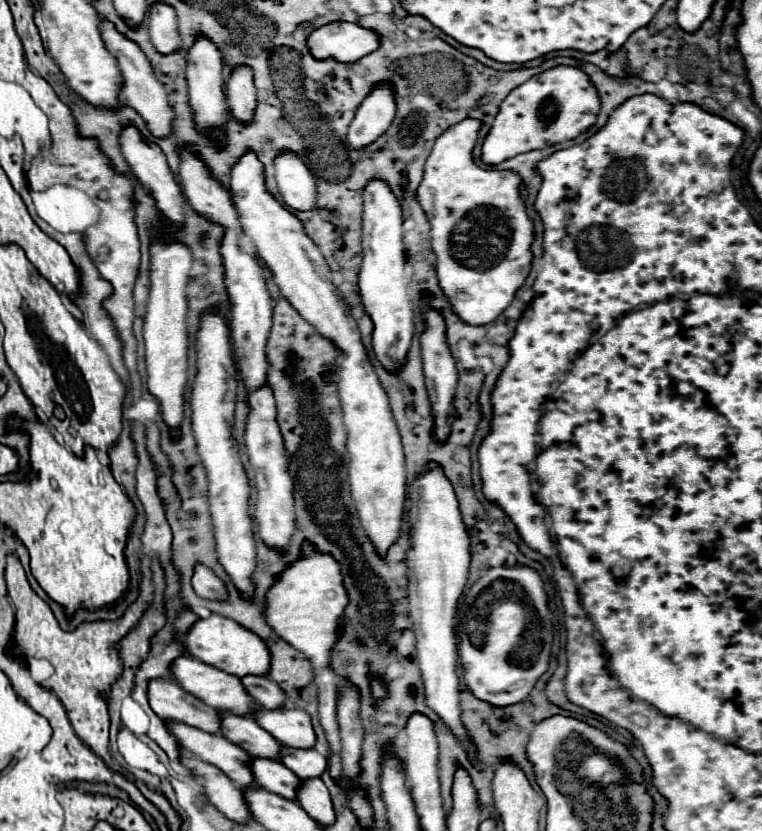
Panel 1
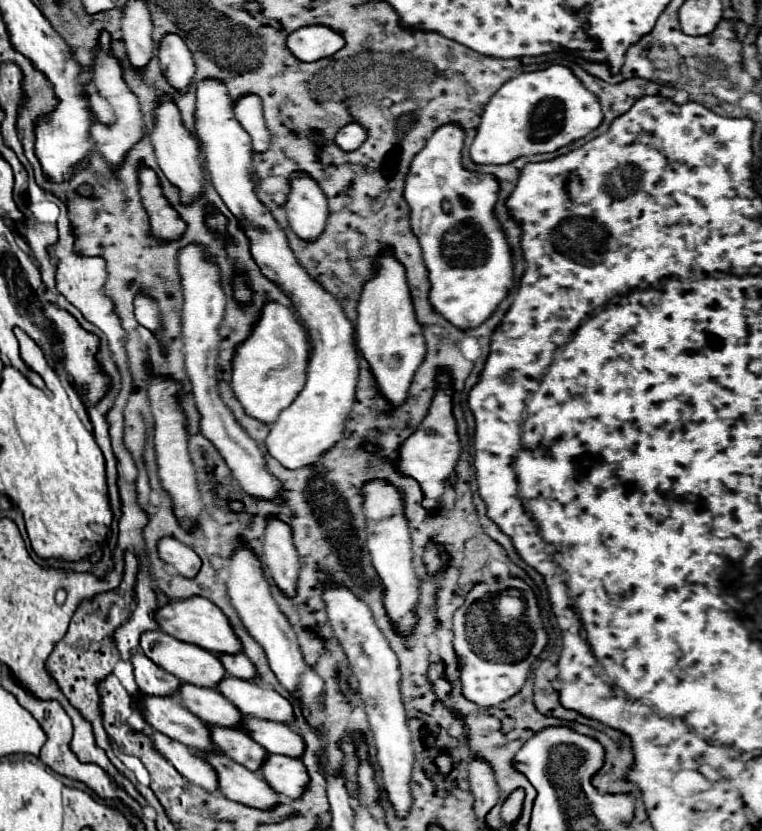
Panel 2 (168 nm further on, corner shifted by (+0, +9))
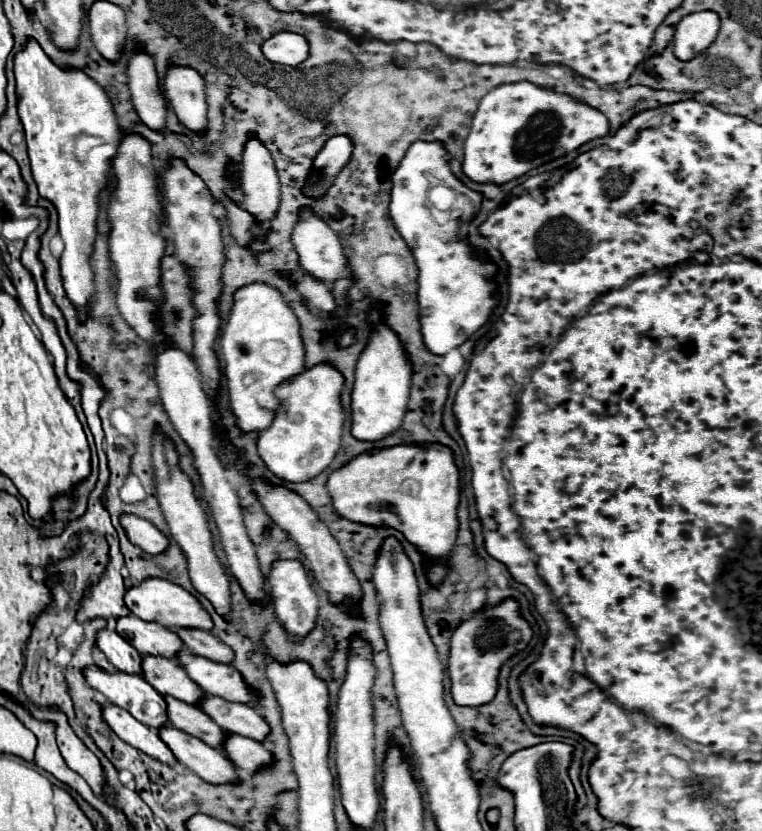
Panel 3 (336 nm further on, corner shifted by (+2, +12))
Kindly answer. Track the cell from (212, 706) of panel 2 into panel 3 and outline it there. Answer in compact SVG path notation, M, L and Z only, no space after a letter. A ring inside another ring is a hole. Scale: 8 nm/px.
M152 654L142 656L142 676L162 696L166 694L186 704L198 704L204 696L204 692L196 684L192 684L184 668L170 658L152 656Z

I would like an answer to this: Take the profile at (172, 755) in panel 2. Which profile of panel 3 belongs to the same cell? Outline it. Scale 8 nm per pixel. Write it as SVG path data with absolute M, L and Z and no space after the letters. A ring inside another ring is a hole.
M102 704L100 706L104 722L112 728L112 732L124 740L126 744L146 752L148 756L158 758L160 762L176 762L174 754L170 752L170 748L158 738L158 732L154 728L148 728L144 724L140 724L130 712L126 712L124 708L118 708L114 704Z

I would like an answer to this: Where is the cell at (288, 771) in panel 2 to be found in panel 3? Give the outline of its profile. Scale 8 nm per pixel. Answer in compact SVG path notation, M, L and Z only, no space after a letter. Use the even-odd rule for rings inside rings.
M226 734L222 742L222 752L234 764L236 772L244 778L256 772L256 768L260 768L262 764L272 762L272 754L262 742L256 742L240 734Z

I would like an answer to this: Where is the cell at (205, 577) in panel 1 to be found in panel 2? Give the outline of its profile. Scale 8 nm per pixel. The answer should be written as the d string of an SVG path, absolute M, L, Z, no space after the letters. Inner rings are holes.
M172 537L162 539L158 543L158 551L160 551L160 557L166 563L170 563L182 577L194 579L202 567L202 559L196 555L196 551L180 543L178 539L172 539Z

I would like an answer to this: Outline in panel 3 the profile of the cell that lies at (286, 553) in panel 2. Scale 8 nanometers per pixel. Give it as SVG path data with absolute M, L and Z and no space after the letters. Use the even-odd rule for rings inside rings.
M276 560L272 570L270 570L268 582L272 588L270 596L272 596L274 612L276 612L278 622L282 624L284 632L298 638L298 640L306 638L316 626L318 596L310 584L310 578L308 578L308 572L304 570L304 566L298 560Z

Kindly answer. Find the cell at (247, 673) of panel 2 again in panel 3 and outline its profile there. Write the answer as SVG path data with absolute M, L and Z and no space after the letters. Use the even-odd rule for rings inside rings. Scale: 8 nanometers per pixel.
M174 628L174 632L182 640L184 648L198 654L198 656L204 656L204 658L210 658L210 660L216 660L216 662L222 662L222 664L226 664L234 658L234 652L226 644L216 640L212 634L208 634L206 630Z

